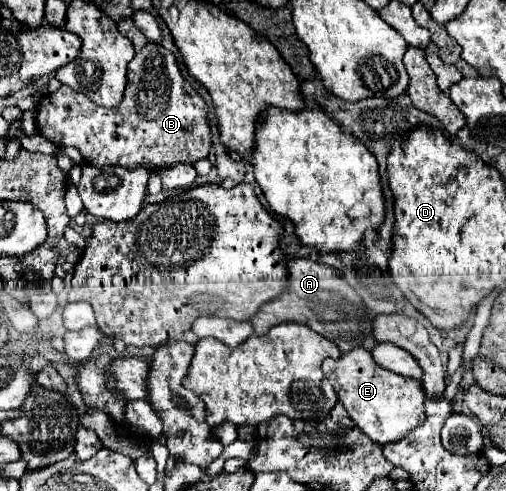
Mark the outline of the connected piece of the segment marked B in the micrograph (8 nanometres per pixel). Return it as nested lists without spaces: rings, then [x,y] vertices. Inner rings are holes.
[[[131,17],[119,19],[119,31],[129,37],[135,57],[127,67],[127,87],[123,101],[115,109],[103,109],[85,95],[61,85],[55,93],[41,97],[37,103],[37,129],[57,147],[69,145],[79,149],[89,165],[155,165],[157,169],[175,163],[197,163],[211,149],[209,107],[199,93],[187,85],[179,71],[177,59],[163,45],[149,41]]]

